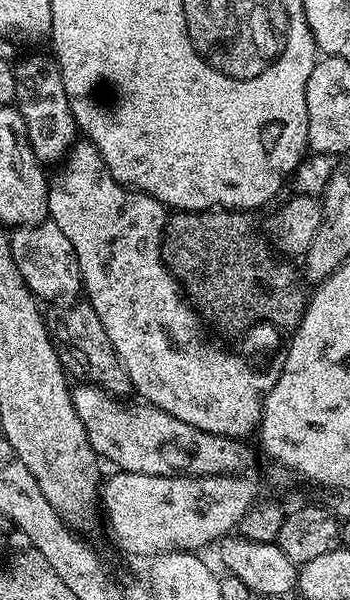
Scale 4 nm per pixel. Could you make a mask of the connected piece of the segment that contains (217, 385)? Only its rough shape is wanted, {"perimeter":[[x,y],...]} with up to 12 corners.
{"perimeter":[[76,140],[47,216],[146,404],[250,438],[277,383],[203,334],[168,210]]}

